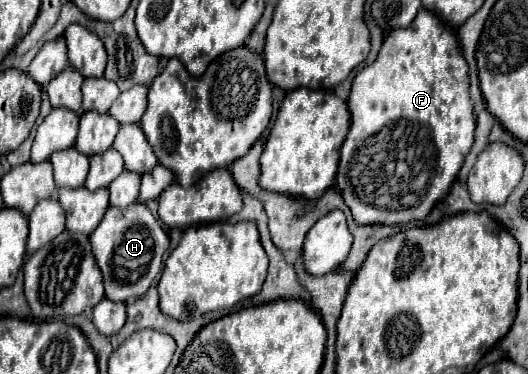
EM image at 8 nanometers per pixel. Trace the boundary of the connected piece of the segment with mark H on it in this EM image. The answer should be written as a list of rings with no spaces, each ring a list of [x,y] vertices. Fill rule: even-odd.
[[[134,202],[128,208],[108,208],[98,228],[90,234],[90,244],[96,264],[104,276],[106,298],[126,302],[130,298],[144,296],[156,274],[162,270],[162,258],[168,250],[168,234],[146,204]]]

